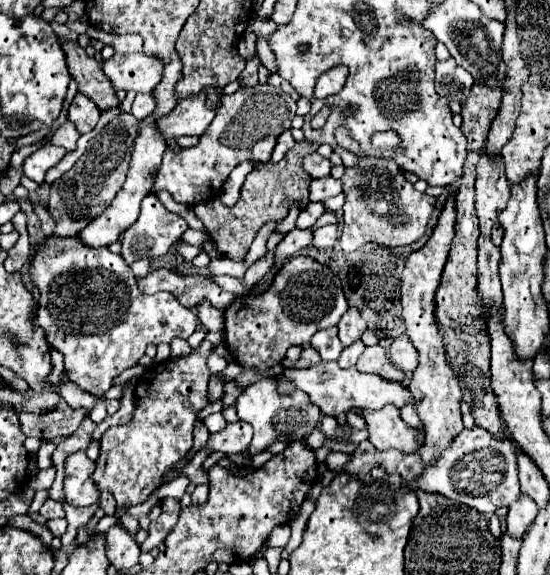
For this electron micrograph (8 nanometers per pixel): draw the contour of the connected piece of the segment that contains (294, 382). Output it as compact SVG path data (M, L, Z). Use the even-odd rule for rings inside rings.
M317 362L311 364L309 368L285 368L279 380L279 394L291 394L295 388L305 392L309 396L309 402L319 406L319 410L327 416L337 416L343 414L351 408L371 408L371 410L381 410L385 404L395 404L397 408L405 404L413 404L413 398L405 386L399 382L385 382L383 378L377 378L377 374L361 374L355 368L339 368L337 362Z

